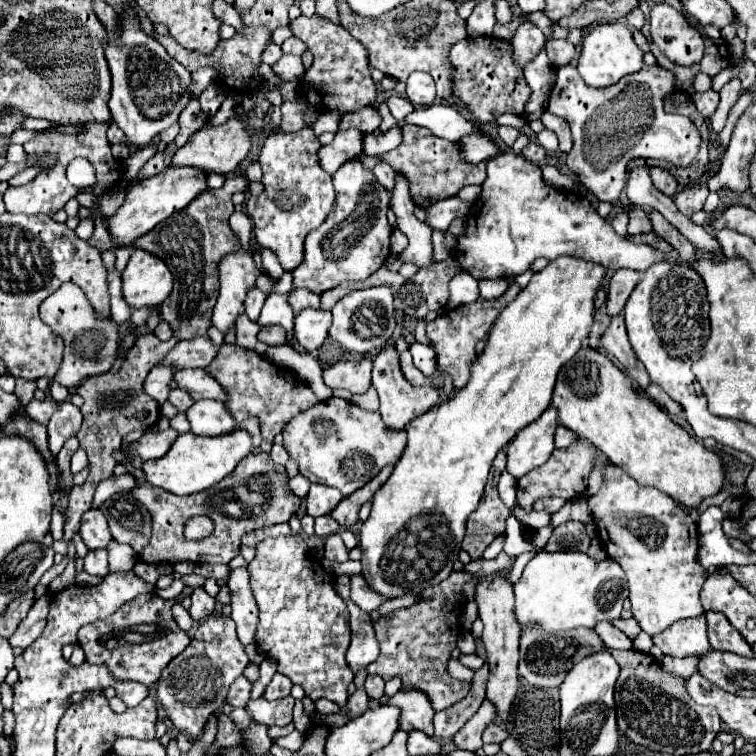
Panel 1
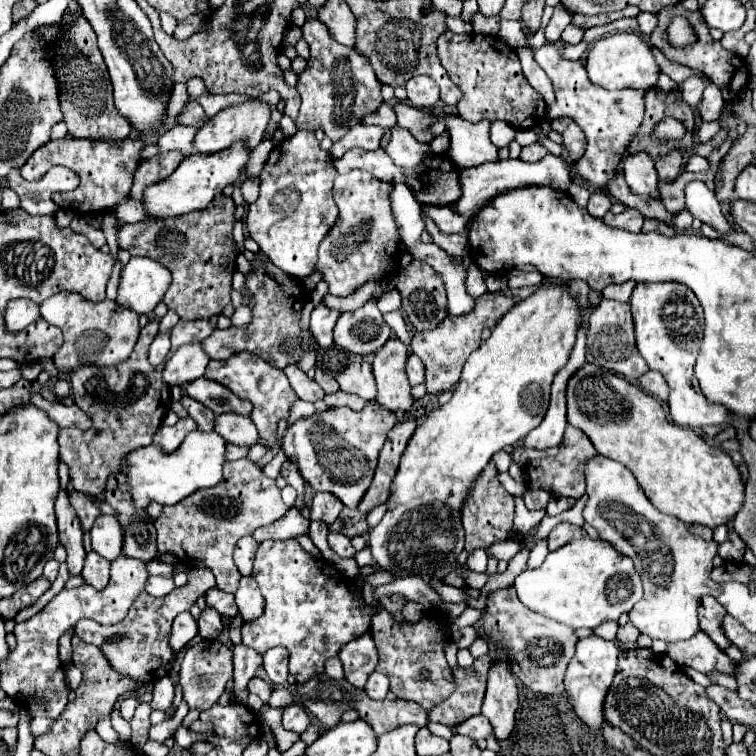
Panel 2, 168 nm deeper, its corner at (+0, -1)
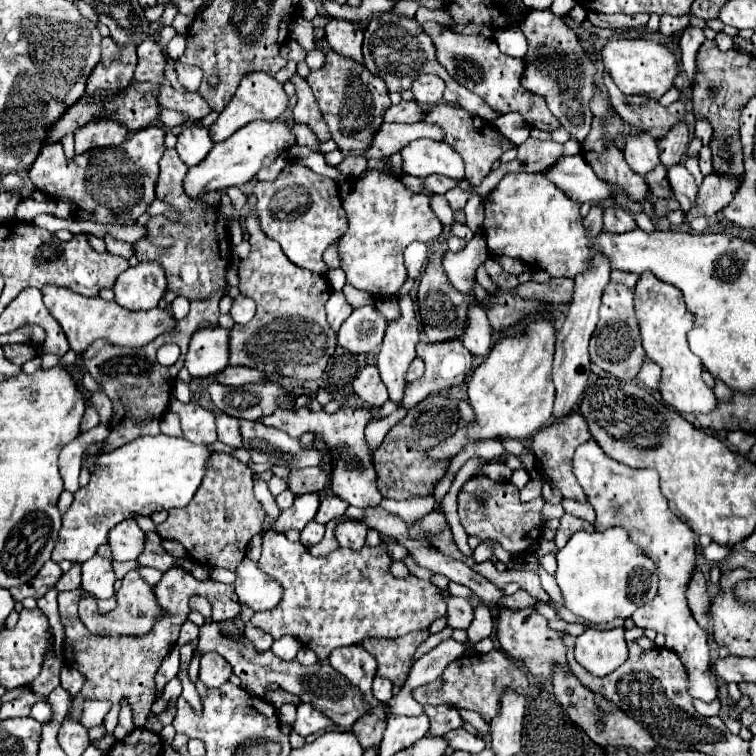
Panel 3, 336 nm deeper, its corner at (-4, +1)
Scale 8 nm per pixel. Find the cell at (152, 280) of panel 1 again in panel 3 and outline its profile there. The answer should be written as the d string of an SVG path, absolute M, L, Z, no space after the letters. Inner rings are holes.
M140 262L122 272L114 284L116 302L128 310L156 308L166 292L166 274L156 262Z

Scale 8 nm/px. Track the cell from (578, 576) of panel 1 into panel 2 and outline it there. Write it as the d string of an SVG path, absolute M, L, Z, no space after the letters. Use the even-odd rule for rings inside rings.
M600 538L572 540L550 552L540 568L516 576L514 588L524 606L572 628L596 628L606 620L618 620L642 598L642 582L632 560Z

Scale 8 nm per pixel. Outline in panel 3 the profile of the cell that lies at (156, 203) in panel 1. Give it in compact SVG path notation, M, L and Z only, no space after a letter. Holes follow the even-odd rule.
M280 120L250 122L248 126L242 126L236 134L232 134L228 140L214 144L210 154L198 166L188 170L184 180L186 194L198 200L206 192L226 190L230 186L242 186L250 182L260 172L260 168L270 166L286 148L294 144L296 144L296 136L286 122L280 122Z

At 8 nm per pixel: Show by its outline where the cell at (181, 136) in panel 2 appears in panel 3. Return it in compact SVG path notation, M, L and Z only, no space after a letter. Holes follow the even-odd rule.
M192 124L192 126L186 126L177 136L175 148L182 162L186 162L186 166L194 166L204 160L212 146L214 142L210 140L208 128Z

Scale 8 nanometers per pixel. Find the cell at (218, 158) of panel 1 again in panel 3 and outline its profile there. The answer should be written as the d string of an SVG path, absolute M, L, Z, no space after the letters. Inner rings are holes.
M252 72L246 74L236 90L236 94L232 96L230 104L222 110L222 114L218 116L218 120L210 126L210 138L214 142L222 142L226 138L230 138L236 130L240 130L242 126L246 126L252 120L276 120L280 118L280 114L288 108L288 94L284 92L282 84L268 76L266 72Z

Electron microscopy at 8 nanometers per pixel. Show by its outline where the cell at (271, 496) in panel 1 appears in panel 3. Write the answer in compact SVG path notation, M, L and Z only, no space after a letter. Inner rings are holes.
M214 452L208 460L208 474L192 502L184 508L170 510L168 520L158 526L158 534L164 540L180 542L188 556L202 566L236 570L246 556L250 538L260 532L262 520L264 510L252 494L252 470L230 454Z

